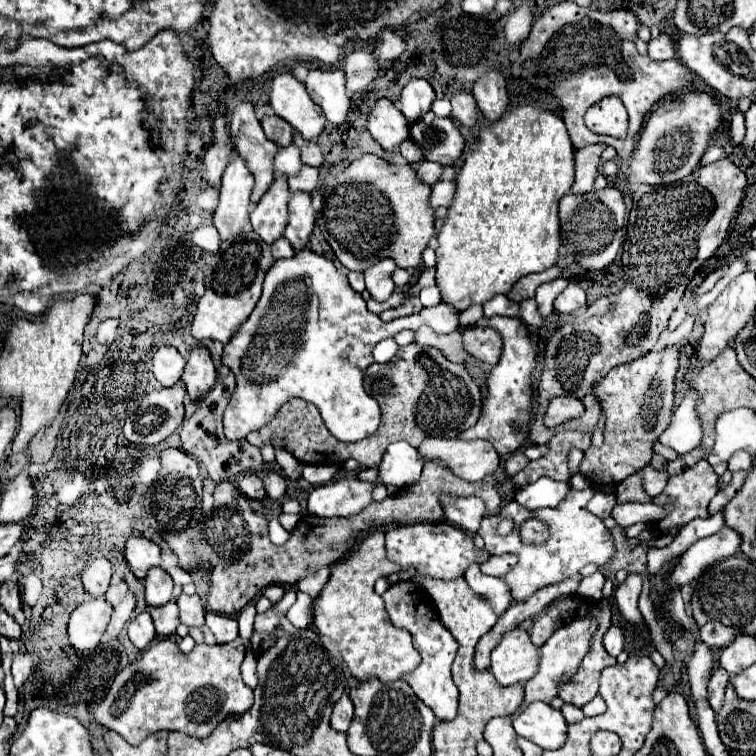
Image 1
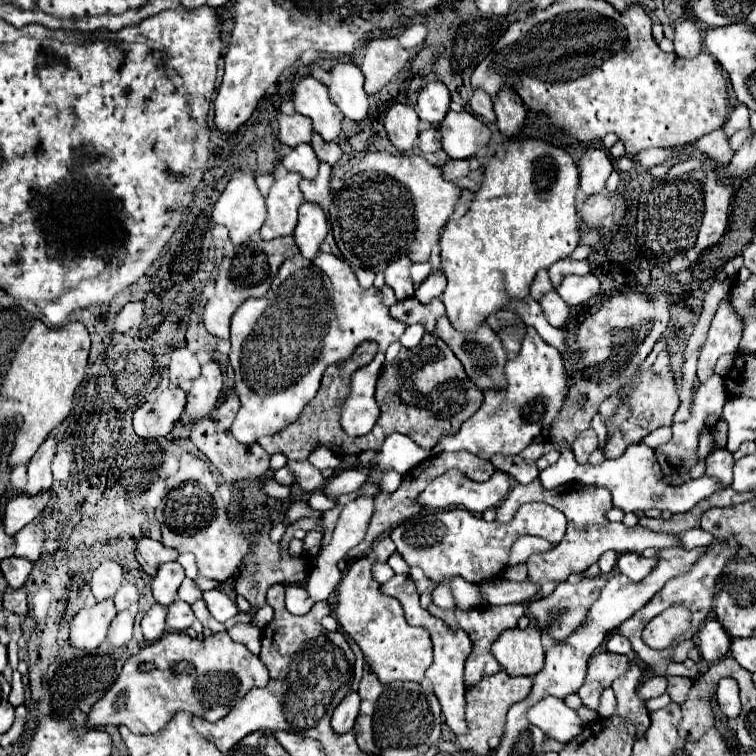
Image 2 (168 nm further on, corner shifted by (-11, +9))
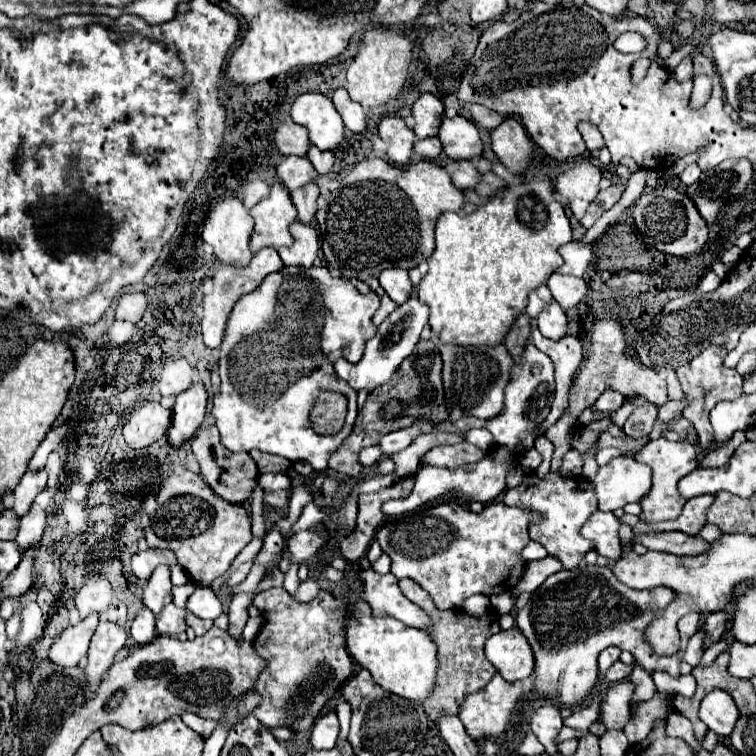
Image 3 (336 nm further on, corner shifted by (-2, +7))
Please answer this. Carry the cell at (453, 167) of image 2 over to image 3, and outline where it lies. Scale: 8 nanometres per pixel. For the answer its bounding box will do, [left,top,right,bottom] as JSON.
[447,160,481,190]

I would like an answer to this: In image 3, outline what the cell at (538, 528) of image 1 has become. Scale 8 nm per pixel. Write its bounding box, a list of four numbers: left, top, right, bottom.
[377,500,531,610]

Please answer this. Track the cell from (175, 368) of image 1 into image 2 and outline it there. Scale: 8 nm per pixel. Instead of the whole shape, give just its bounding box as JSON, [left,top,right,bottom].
[168,348,200,384]

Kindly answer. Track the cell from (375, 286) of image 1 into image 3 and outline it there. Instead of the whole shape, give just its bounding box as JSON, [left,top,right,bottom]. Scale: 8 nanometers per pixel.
[379,268,413,304]

